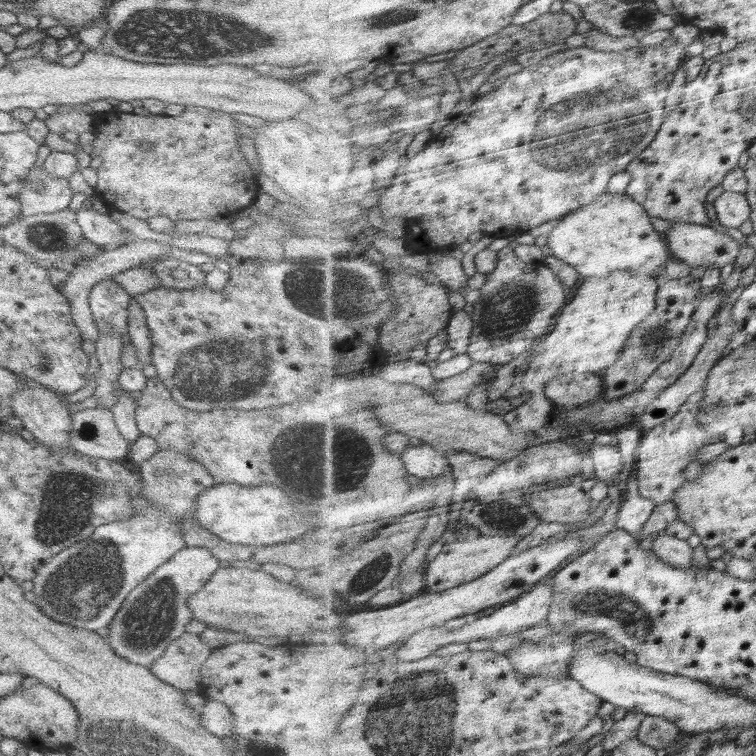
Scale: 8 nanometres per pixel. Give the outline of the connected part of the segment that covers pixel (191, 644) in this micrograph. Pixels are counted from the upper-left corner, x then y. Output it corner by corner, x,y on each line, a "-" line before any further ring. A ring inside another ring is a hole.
185,632
166,647
149,669
156,678
178,690
198,689
202,680
202,665
211,651
199,635

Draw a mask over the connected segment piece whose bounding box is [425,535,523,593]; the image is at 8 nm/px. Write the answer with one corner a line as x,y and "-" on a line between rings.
479,536
472,540
457,540
453,543
446,543
442,552
429,564
427,564
427,588
430,593
442,593
451,588
458,588
477,578
488,574
497,566
504,563
508,557
516,554
516,546
522,542
523,536

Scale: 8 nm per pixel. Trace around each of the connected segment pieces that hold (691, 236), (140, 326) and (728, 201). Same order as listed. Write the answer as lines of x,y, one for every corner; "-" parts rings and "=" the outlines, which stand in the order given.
674,222
665,237
675,258
707,269
736,262
743,247
732,236
704,223
=
132,298
128,307
128,336
136,354
138,354
139,366
152,365
152,336
142,307
=
723,192
714,202
719,222
732,228
740,228
746,220
751,220
754,206
749,196
741,192

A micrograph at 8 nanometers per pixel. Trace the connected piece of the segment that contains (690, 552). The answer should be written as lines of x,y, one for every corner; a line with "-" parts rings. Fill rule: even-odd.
662,533
654,542
653,549
659,554
659,557
675,567
692,569
694,567
694,548
686,540

